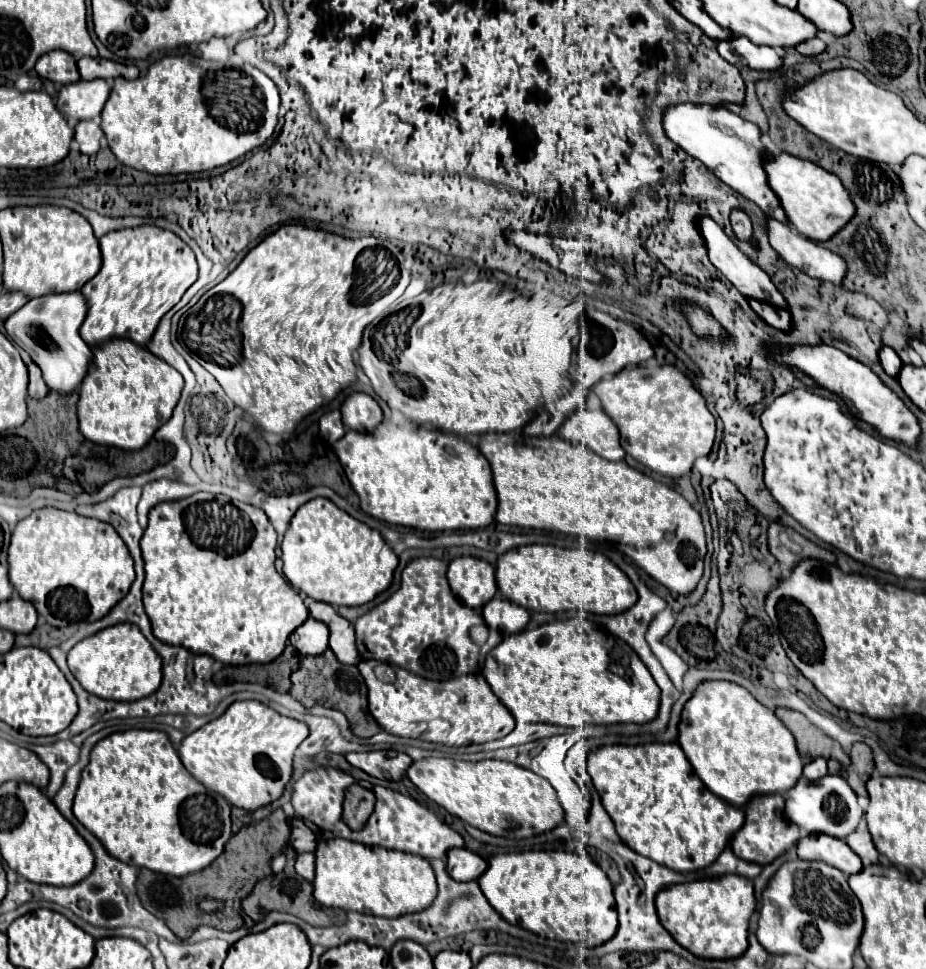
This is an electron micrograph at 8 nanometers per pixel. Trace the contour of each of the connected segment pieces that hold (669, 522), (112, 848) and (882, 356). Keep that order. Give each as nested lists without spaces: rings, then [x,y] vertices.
[[[521,432],[505,436],[481,436],[481,452],[491,462],[493,480],[497,490],[497,516],[495,520],[509,526],[553,530],[561,534],[575,534],[587,540],[611,542],[625,556],[629,556],[653,580],[677,594],[691,594],[703,576],[705,558],[705,532],[699,512],[673,488],[655,482],[653,478],[633,470],[625,462],[609,462],[595,452],[569,444],[559,436],[529,438]]]
[[[125,730],[103,738],[91,752],[73,804],[75,818],[117,860],[169,876],[185,876],[203,870],[223,852],[231,836],[229,810],[231,806],[223,796],[205,788],[185,770],[177,748],[171,744],[169,736],[159,730]]]
[[[883,346],[883,348],[879,350],[879,362],[881,362],[883,370],[885,370],[889,376],[893,376],[893,378],[899,374],[899,370],[901,370],[901,366],[903,366],[901,358],[897,356],[897,352],[895,352],[893,348],[889,348],[889,346]]]

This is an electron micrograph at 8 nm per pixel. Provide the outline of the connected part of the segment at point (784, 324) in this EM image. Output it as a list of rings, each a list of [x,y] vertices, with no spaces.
[[[749,300],[749,304],[773,328],[779,328],[779,330],[789,330],[791,328],[791,316],[789,316],[787,310],[775,308],[775,306],[765,304],[765,302],[759,302],[759,300]]]

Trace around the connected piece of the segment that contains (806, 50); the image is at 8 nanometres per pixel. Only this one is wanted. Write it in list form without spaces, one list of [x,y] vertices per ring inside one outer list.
[[[815,36],[815,38],[811,38],[811,40],[801,42],[801,44],[797,46],[797,50],[799,50],[801,54],[805,54],[805,56],[813,56],[813,54],[819,54],[819,52],[825,50],[825,42],[823,42],[819,36]]]

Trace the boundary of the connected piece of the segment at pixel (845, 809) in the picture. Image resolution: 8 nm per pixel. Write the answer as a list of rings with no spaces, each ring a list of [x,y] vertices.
[[[827,774],[817,782],[809,782],[805,776],[801,776],[797,784],[785,794],[785,814],[807,832],[823,832],[835,838],[847,838],[857,828],[863,810],[859,808],[851,786],[841,776]]]

